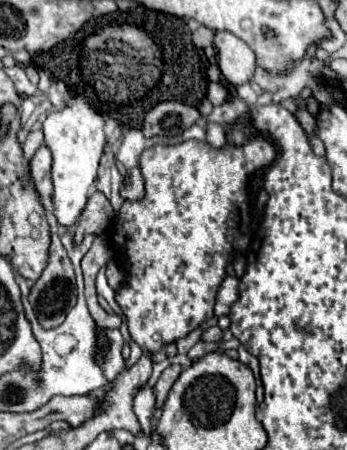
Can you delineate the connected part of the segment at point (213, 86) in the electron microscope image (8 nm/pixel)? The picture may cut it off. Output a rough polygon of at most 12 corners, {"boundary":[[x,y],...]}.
{"boundary":[[209,83],[207,97],[213,105],[227,99],[227,89],[221,83]]}

